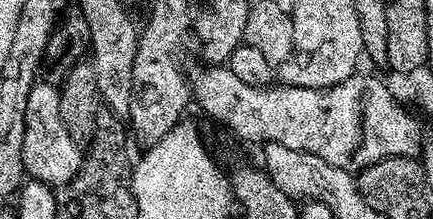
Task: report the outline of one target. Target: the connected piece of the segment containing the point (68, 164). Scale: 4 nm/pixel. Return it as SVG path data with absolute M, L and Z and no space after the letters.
M49 81L35 82L28 94L24 112L23 169L31 180L49 183L58 189L78 176L84 158L83 148L68 133L64 117L60 117L60 90Z

